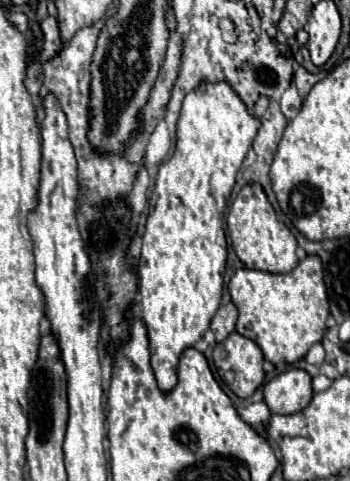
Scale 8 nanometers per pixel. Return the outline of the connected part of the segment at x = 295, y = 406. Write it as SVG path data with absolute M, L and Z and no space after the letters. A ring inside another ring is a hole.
M290 369L264 385L264 401L268 409L280 415L302 411L312 395L312 377L304 369Z

